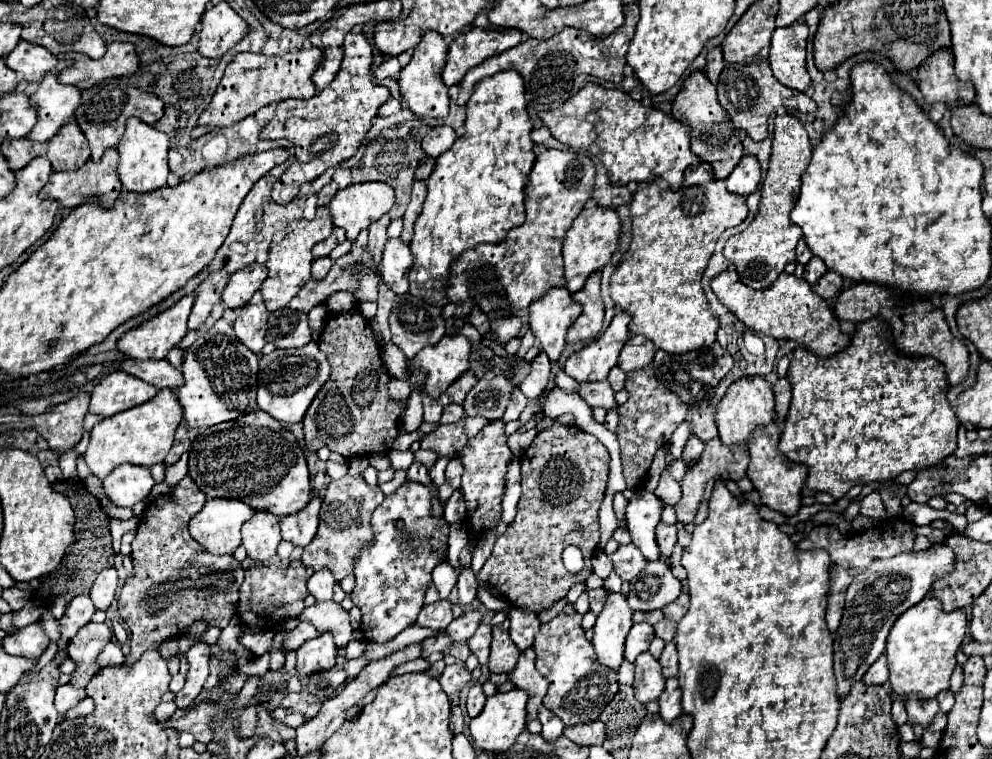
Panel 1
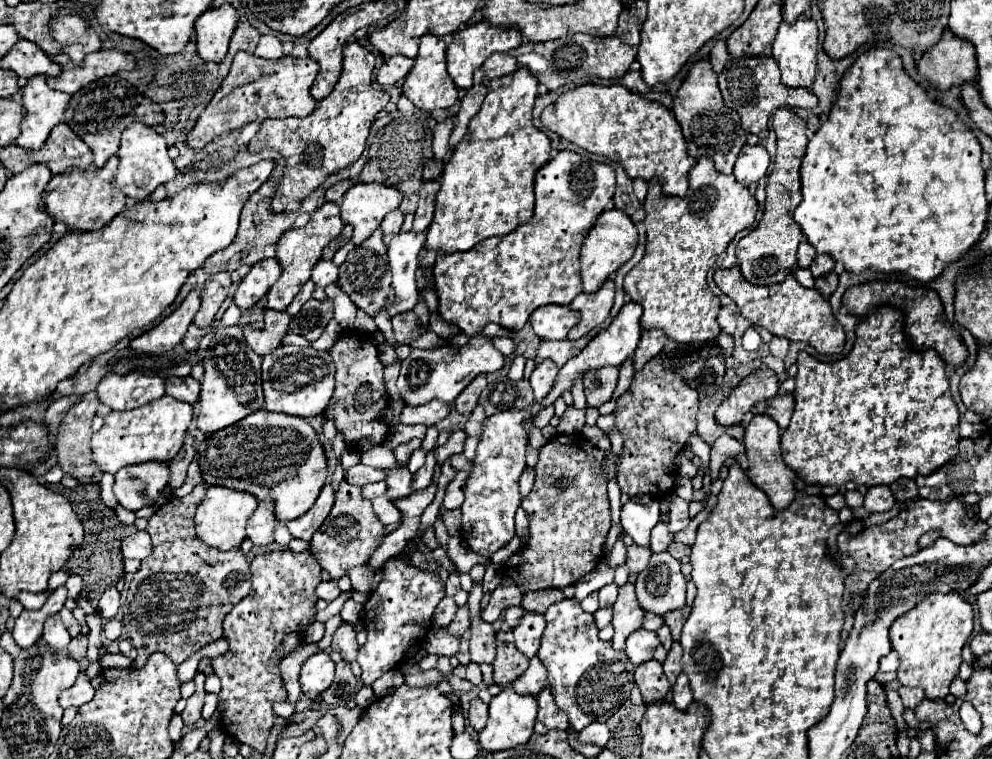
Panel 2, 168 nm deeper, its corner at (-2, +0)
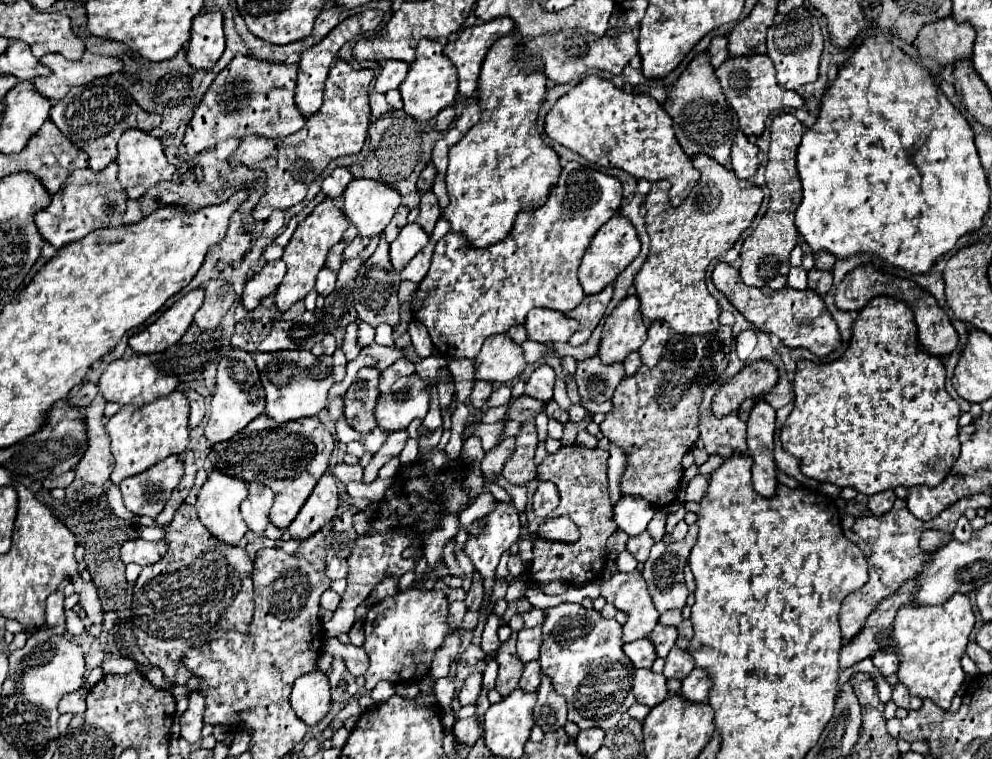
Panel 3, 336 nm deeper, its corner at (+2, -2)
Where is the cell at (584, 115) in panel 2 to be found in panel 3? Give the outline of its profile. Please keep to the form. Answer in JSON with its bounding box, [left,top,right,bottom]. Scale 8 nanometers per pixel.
[544,76,700,206]

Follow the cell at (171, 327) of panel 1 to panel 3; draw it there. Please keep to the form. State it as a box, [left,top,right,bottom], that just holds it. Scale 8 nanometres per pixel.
[128,288,204,354]

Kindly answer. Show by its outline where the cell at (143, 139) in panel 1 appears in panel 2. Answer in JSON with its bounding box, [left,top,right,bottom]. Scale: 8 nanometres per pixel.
[116,122,176,202]

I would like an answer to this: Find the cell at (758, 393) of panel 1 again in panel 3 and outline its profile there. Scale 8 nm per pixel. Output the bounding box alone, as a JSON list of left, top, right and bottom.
[712,360,778,418]

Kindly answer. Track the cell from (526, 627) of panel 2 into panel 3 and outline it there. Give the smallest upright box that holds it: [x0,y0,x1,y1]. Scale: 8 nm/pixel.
[516,626,542,664]

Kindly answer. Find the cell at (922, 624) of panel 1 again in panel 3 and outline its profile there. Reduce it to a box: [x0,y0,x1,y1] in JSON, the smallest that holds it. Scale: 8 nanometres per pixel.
[890,594,976,710]

